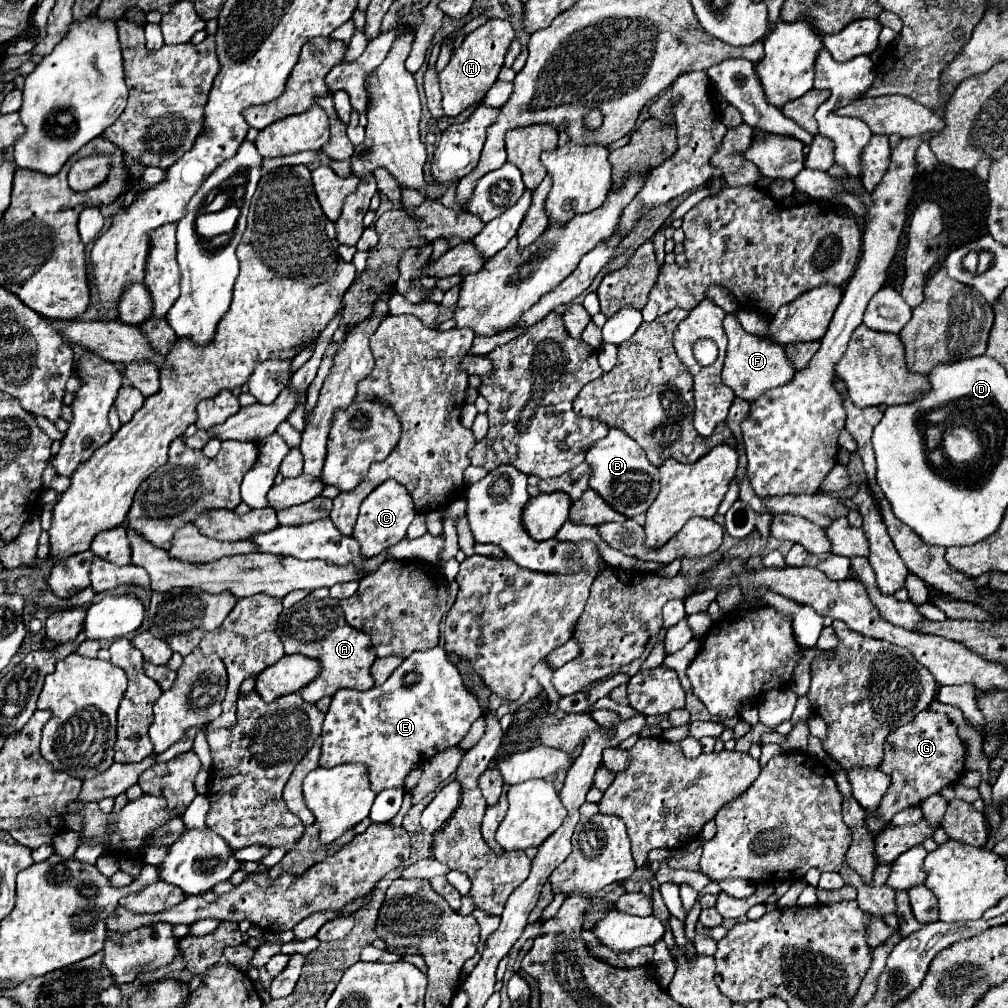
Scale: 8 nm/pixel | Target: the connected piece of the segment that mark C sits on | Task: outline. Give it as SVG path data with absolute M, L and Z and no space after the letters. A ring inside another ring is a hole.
M395 480L383 482L363 500L357 524L353 528L353 538L359 540L361 552L365 556L377 556L385 548L389 548L405 538L405 532L415 516L417 516L417 510L413 508L413 498L407 492L407 488Z

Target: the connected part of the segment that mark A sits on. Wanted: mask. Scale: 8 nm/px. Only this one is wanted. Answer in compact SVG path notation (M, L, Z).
M327 588L313 590L299 604L285 608L283 616L279 616L275 632L283 640L285 654L305 654L321 664L321 672L317 674L317 678L303 690L299 690L305 702L315 704L323 696L333 696L339 688L355 688L355 690L373 688L369 668L371 662L375 660L375 652L371 650L371 640L367 634L351 628L345 622L339 602L329 596Z

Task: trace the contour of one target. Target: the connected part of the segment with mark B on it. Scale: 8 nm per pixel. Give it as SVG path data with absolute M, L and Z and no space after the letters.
M609 428L607 436L587 450L585 462L591 464L589 488L627 518L645 512L659 492L659 470L647 460L643 448L619 428Z

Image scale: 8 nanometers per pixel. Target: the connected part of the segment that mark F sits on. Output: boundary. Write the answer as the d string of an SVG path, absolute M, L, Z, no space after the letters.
M725 314L723 328L729 338L729 344L727 344L727 356L725 356L725 366L723 366L721 378L735 392L737 398L753 402L759 396L763 396L767 390L789 384L793 380L797 370L791 364L791 360L787 360L787 354L779 344L773 344L769 340L743 332L739 320L735 320L735 314Z

